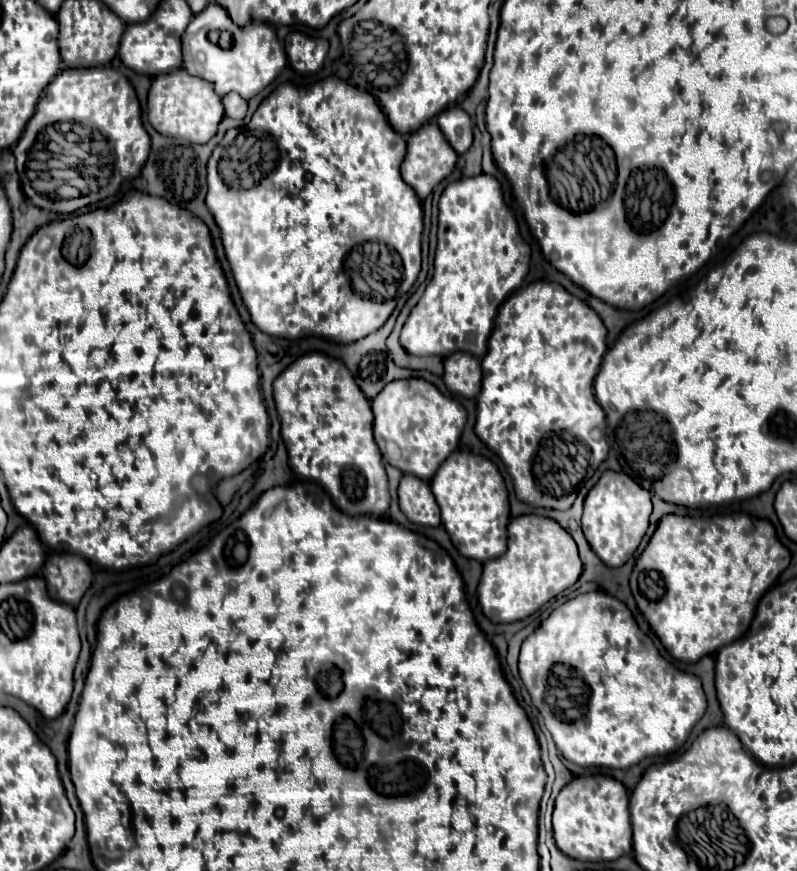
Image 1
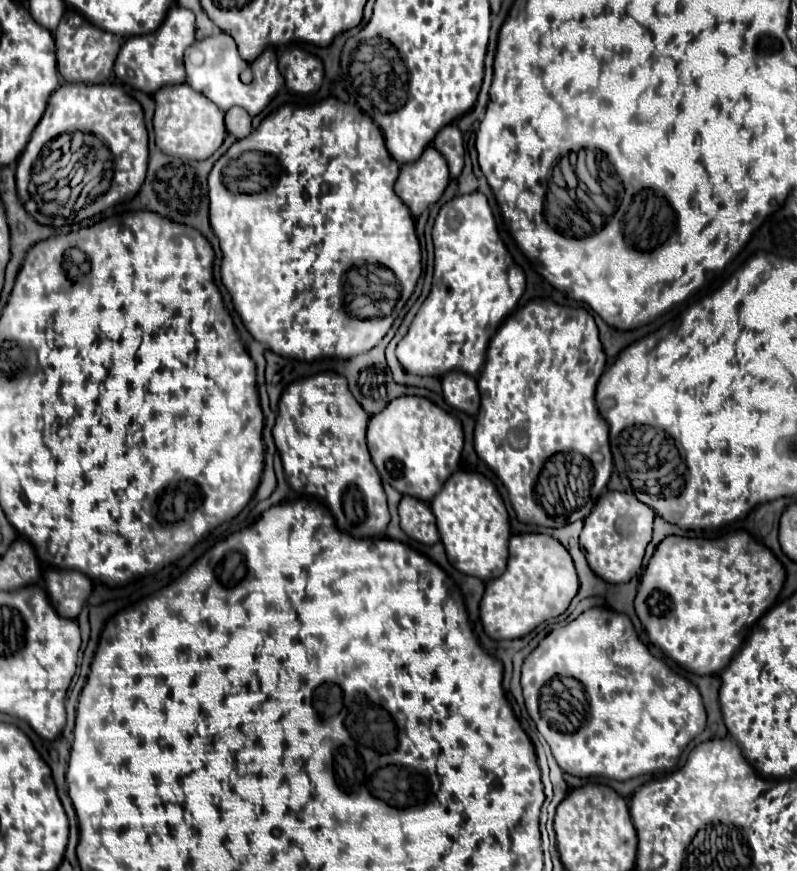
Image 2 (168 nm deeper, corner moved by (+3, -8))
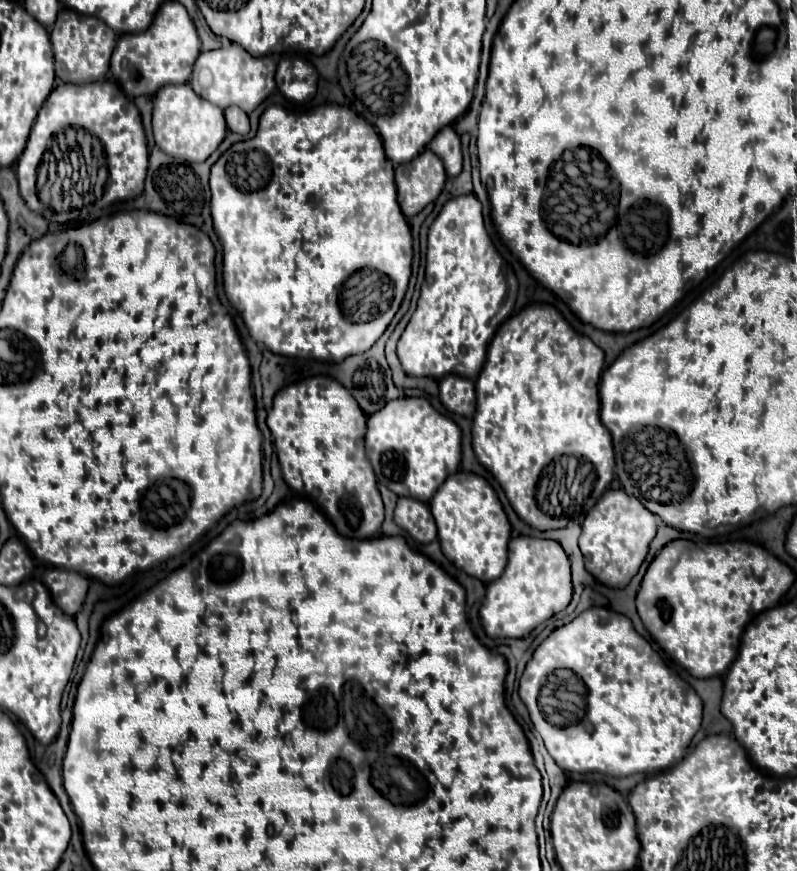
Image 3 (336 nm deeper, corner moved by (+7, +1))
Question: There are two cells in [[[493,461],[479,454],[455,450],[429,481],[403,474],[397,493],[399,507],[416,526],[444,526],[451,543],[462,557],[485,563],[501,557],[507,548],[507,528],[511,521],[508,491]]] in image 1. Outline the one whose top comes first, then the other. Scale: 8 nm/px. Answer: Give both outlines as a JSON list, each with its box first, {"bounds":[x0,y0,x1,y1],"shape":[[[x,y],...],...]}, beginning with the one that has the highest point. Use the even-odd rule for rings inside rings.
[{"bounds":[429,450,511,563],"shape":[[[455,450],[429,481],[441,511],[441,526],[462,557],[485,563],[501,557],[507,548],[507,528],[511,521],[508,491],[493,461],[479,454]]]},{"bounds":[397,474,441,528],"shape":[[[403,474],[397,491],[400,510],[411,523],[427,528],[441,526],[441,511],[429,482]]]}]

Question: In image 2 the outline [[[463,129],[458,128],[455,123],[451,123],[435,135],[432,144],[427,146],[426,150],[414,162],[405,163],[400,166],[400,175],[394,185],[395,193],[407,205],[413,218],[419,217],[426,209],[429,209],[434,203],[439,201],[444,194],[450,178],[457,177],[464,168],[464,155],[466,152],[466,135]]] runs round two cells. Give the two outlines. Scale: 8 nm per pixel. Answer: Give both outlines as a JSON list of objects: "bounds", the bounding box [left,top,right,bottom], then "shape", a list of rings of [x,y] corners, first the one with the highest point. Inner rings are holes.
[{"bounds":[432,123,466,178],"shape":[[[451,123],[442,127],[442,130],[435,135],[432,142],[433,147],[447,161],[450,178],[457,177],[464,168],[466,135],[463,137],[461,133],[464,133],[463,129],[458,128],[455,123]]]},{"bounds":[394,144,450,218],"shape":[[[430,144],[416,161],[400,166],[394,190],[413,218],[417,218],[439,201],[448,184],[450,174],[447,161]]]}]

